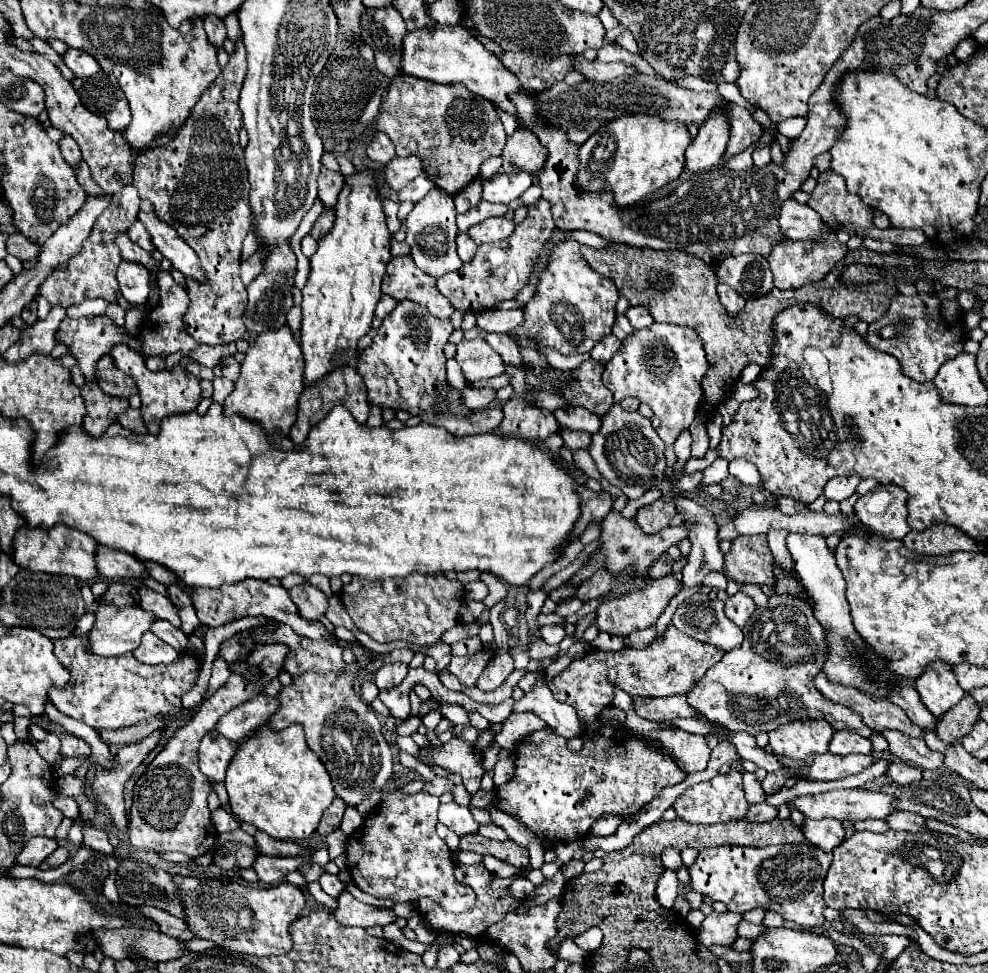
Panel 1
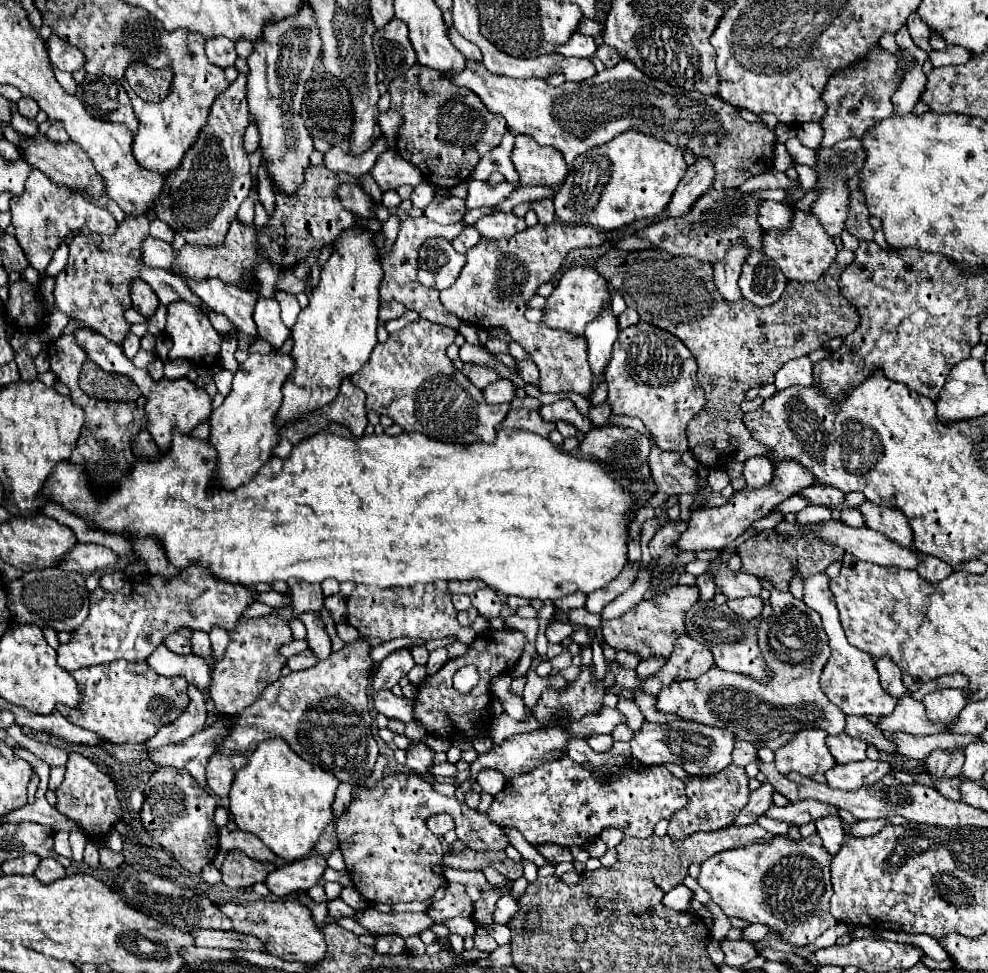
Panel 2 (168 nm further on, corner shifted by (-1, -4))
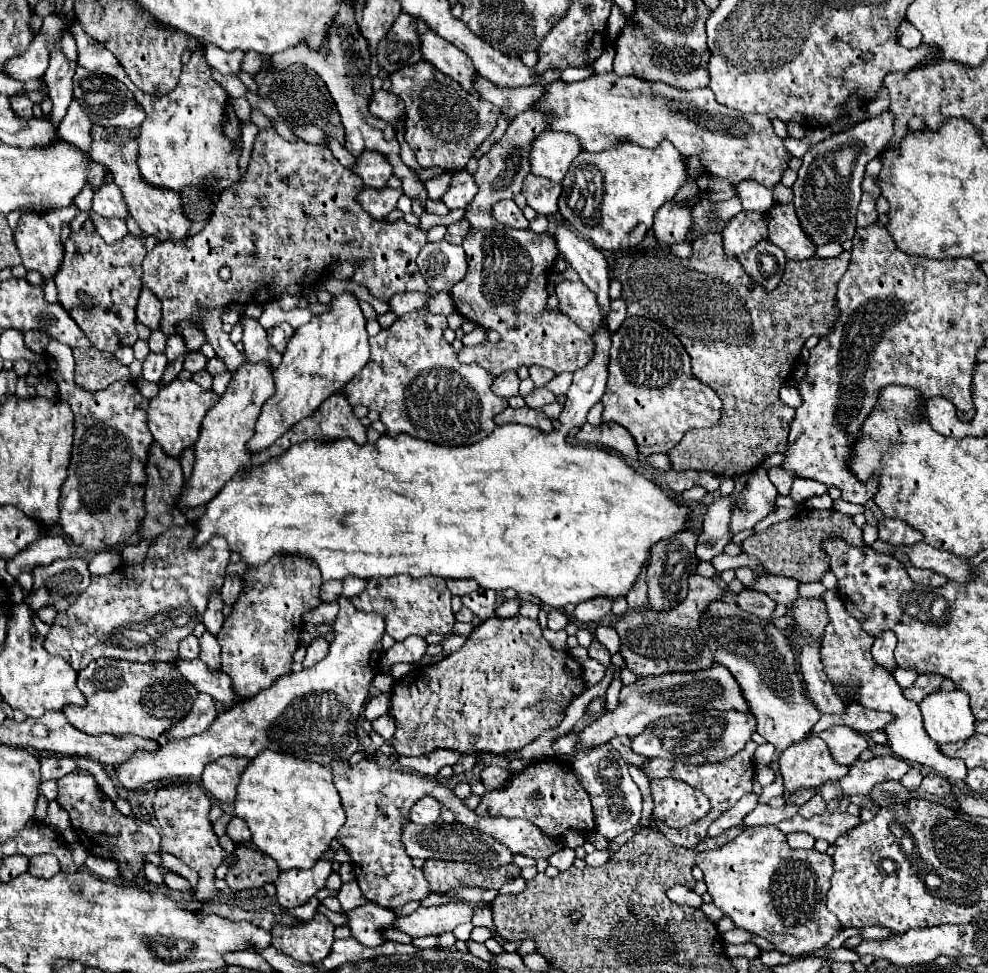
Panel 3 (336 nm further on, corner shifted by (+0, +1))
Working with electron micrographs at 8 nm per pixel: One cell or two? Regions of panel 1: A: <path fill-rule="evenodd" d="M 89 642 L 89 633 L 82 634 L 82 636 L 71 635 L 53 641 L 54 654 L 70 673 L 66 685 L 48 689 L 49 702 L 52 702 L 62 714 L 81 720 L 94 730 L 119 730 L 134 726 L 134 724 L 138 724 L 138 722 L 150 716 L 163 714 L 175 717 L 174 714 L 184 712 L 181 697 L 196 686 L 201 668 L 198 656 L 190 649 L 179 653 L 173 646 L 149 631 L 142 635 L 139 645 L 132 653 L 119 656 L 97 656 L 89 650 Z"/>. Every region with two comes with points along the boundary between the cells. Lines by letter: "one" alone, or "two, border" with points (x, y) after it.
A: two, border (130, 653), (138, 660), (149, 664), (169, 663), (174, 661), (179, 653)

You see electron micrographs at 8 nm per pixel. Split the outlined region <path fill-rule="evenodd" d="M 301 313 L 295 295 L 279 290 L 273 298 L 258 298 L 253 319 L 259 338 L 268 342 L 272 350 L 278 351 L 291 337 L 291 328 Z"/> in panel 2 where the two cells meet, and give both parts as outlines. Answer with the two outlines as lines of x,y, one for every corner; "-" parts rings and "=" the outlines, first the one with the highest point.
282,290
275,292
274,298
277,300
277,303
279,303
281,309
281,321
291,329
292,326
297,323
297,317
299,317
299,314
301,313
297,298
295,298
295,295
288,294
288,292
=
274,297
258,298
253,313
259,338
268,342
274,351
278,351
291,337
291,329
281,321
280,313
279,303

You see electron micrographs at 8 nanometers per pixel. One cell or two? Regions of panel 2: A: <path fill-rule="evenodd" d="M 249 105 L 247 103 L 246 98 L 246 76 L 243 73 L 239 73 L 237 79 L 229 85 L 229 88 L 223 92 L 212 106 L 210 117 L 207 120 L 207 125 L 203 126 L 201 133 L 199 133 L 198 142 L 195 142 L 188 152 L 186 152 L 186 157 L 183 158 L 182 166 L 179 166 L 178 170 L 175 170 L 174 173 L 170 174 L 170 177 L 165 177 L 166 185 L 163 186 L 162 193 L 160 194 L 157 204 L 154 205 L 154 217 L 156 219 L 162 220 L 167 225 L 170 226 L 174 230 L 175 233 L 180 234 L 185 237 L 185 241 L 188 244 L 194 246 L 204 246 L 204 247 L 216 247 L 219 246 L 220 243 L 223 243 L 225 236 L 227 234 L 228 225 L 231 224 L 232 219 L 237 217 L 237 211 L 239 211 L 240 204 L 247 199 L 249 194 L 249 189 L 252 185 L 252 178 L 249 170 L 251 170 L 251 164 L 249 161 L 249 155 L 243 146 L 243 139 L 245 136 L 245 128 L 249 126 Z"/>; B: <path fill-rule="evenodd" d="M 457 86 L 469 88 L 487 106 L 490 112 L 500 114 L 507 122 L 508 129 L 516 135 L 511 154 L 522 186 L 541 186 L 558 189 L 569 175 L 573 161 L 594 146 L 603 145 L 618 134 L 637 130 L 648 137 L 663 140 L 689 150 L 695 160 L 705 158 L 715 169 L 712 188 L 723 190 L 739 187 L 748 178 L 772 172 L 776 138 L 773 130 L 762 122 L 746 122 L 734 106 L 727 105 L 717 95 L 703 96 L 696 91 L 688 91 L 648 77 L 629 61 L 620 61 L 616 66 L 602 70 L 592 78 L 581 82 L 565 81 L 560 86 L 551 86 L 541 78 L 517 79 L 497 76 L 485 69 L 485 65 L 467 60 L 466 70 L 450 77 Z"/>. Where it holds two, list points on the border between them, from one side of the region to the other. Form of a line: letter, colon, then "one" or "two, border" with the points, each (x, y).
A: one
B: two, border (516, 135), (525, 134), (533, 137), (542, 145), (552, 145), (562, 154), (570, 168)

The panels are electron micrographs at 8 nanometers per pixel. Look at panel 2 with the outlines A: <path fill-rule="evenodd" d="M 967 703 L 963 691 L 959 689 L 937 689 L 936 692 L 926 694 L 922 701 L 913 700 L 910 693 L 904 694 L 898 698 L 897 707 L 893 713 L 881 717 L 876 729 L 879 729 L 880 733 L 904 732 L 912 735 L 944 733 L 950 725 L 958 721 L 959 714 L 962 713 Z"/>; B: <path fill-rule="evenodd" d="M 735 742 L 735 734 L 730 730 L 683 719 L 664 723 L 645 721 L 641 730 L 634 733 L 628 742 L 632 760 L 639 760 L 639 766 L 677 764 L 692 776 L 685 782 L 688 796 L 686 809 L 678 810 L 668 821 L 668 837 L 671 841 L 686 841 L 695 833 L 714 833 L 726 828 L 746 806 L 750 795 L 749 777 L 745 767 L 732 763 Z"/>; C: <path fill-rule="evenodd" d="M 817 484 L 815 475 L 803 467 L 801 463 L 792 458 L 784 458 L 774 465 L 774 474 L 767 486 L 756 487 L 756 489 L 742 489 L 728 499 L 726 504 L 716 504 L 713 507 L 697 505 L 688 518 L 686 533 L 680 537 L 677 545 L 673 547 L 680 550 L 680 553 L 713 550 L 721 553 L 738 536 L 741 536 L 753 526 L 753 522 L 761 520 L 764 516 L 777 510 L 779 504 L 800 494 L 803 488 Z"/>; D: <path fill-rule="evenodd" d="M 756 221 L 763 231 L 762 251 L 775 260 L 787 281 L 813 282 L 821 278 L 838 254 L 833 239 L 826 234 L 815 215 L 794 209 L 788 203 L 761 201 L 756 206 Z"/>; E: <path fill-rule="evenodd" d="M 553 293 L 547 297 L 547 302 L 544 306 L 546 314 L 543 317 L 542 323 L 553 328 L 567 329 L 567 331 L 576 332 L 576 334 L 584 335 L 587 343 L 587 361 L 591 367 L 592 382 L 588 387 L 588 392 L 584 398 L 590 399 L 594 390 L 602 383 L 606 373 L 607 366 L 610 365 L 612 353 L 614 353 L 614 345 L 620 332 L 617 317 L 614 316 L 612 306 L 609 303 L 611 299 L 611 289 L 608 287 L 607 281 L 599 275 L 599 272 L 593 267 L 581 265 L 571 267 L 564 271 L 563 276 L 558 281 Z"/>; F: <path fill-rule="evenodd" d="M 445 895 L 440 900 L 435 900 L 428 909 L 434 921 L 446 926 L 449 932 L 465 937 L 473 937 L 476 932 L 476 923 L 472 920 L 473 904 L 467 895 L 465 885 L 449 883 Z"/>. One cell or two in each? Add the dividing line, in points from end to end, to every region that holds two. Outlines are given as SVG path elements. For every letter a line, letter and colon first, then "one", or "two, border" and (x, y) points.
A: two, border (922, 701), (924, 713), (933, 722), (941, 724), (945, 729)
B: two, border (732, 763), (717, 773), (692, 776)
C: one
D: two, border (793, 208), (790, 221), (785, 227), (764, 230)
E: two, border (608, 302), (605, 302), (599, 308), (598, 313), (584, 327), (584, 334)
F: two, border (471, 918), (456, 915), (444, 919), (440, 923)

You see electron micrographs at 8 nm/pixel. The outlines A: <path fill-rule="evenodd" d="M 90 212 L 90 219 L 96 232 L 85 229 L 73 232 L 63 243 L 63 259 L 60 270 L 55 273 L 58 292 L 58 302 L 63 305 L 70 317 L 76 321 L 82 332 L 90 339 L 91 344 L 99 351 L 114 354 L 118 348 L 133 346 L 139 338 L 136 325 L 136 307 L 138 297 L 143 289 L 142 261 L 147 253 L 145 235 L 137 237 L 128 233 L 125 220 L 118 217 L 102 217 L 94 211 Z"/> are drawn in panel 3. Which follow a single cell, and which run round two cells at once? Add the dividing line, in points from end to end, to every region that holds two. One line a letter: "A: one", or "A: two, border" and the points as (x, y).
A: two, border (97, 231), (97, 234), (109, 243), (123, 237), (127, 232)

